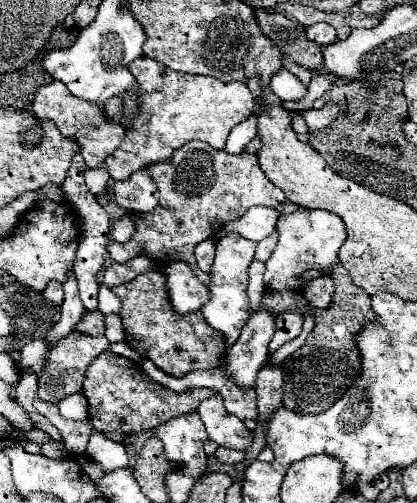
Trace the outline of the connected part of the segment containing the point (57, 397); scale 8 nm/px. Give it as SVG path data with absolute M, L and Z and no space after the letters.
M72 330L68 334L68 338L58 340L56 344L52 344L50 348L50 356L46 360L44 372L40 376L40 386L38 386L38 396L46 402L54 402L58 404L60 400L64 400L70 394L82 392L82 380L86 376L86 368L90 366L90 362L94 358L98 358L102 352L110 350L110 342L106 340L106 336L86 336L78 330Z

